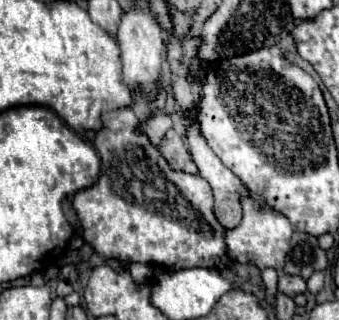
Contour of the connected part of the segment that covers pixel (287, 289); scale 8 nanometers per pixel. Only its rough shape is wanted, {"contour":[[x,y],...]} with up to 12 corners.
{"contour":[[281,274],[279,290],[293,298],[307,290],[301,276]]}

